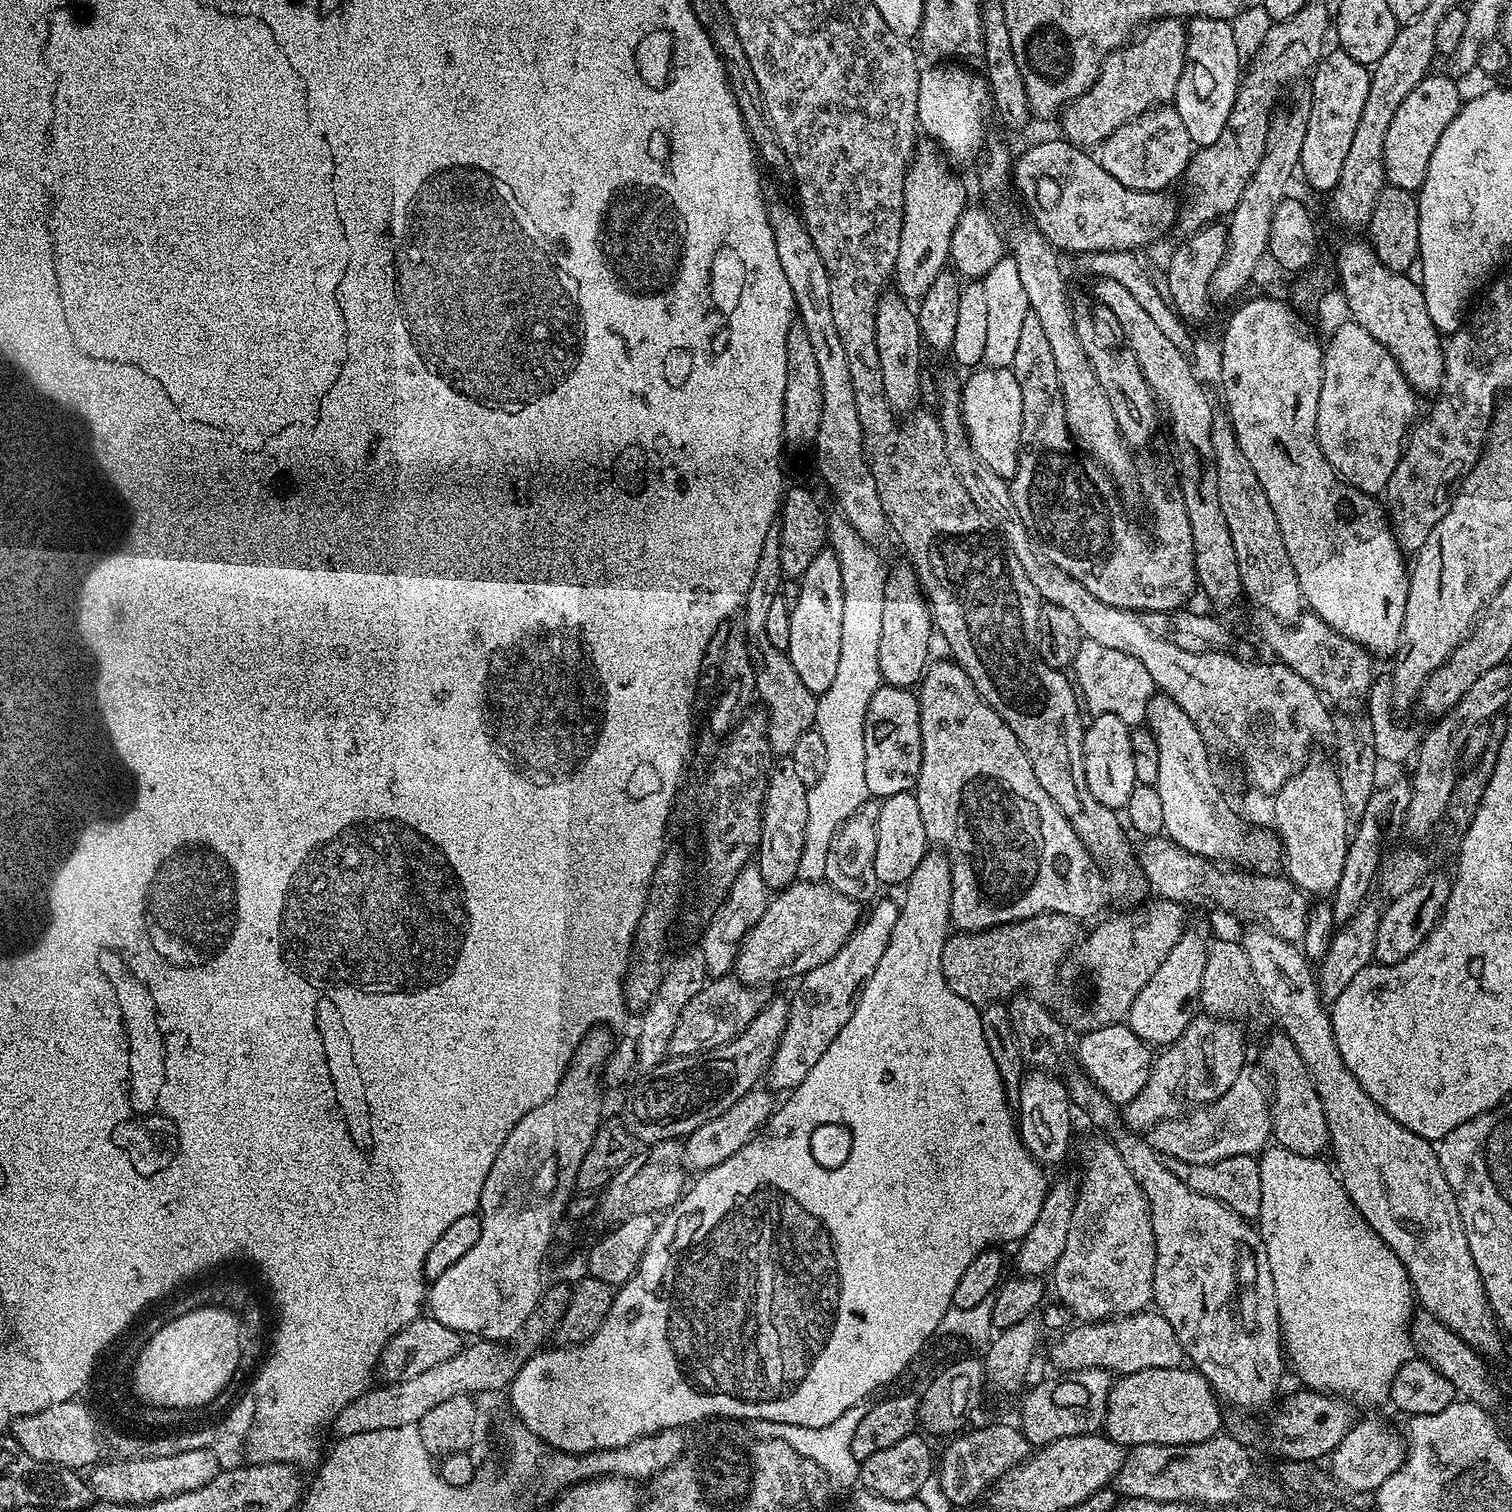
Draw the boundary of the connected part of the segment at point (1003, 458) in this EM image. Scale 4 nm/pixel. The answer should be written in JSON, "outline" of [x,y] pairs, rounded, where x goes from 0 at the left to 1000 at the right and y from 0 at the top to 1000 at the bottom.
{"outline":[[[648,242],[635,257],[635,273],[640,285],[642,295],[650,307],[657,313],[669,318],[675,308],[677,285],[676,284],[676,258],[669,243]]]}

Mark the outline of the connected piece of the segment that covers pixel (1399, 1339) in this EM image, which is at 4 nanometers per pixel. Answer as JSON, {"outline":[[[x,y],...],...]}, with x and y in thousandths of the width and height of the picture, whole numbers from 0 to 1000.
{"outline":[[[839,758],[833,765],[833,778],[835,779],[835,798],[832,805],[832,814],[837,824],[837,832],[840,835],[840,843],[843,845],[845,866],[847,870],[847,880],[849,882],[849,894],[851,901],[857,907],[862,917],[871,921],[880,921],[882,923],[891,925],[895,929],[913,929],[918,926],[918,920],[922,914],[922,909],[930,900],[935,899],[934,882],[933,876],[935,870],[935,855],[927,835],[914,821],[914,819],[899,804],[896,795],[890,790],[886,778],[884,777],[882,771],[873,765],[859,765],[846,758]]]}

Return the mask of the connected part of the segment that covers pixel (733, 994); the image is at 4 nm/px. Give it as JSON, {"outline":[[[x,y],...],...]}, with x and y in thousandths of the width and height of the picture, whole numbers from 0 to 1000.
{"outline":[[[484,644],[469,647],[466,654],[456,660],[456,665],[451,668],[451,673],[448,673],[448,679],[446,679],[446,687],[443,687],[442,696],[444,698],[458,698],[491,685],[504,666],[504,661],[500,656],[502,655],[499,653],[490,651]]]}

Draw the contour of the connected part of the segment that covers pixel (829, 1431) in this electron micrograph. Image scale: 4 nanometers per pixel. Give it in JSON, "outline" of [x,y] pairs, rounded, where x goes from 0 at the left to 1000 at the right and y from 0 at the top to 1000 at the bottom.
{"outline":[[[573,928],[565,929],[560,931],[560,935],[557,935],[557,938],[552,938],[552,940],[549,943],[541,943],[540,944],[525,943],[520,940],[499,939],[496,942],[497,949],[501,952],[517,952],[525,956],[525,959],[528,959],[528,962],[538,966],[546,974],[551,982],[556,981],[557,983],[561,984],[568,979],[569,968],[565,964],[563,952],[565,951],[565,944],[570,940],[573,932]]]}

